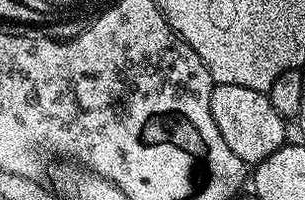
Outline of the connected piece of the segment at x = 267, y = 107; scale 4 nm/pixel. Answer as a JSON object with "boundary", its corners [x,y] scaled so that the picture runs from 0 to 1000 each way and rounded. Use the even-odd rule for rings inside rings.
{"boundary":[[[705,425],[695,455],[695,595],[708,595],[708,640],[721,650],[721,675],[734,675],[734,715],[748,715],[751,745],[787,775],[787,795],[820,835],[879,795],[879,775],[902,765],[944,705],[941,590],[915,575],[905,535],[892,535],[872,465],[826,455],[826,435]]]}

